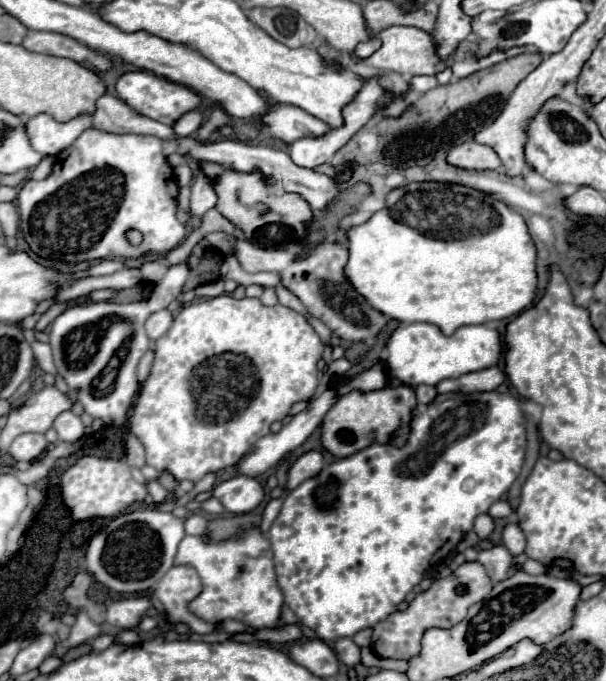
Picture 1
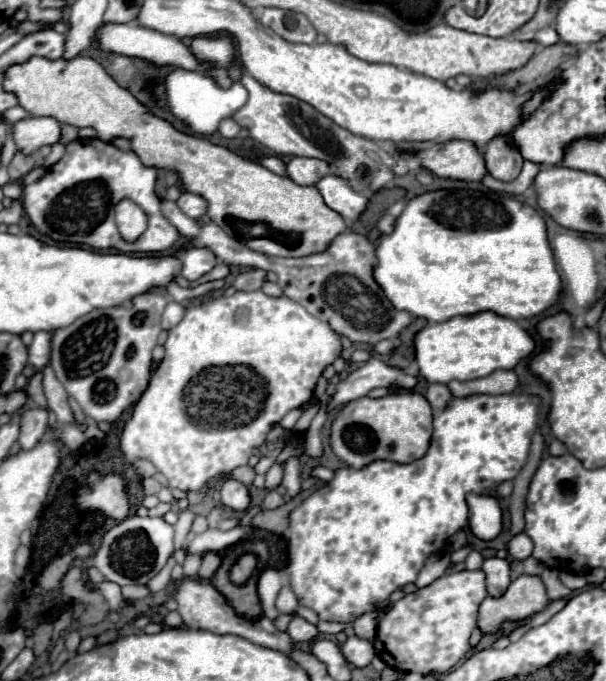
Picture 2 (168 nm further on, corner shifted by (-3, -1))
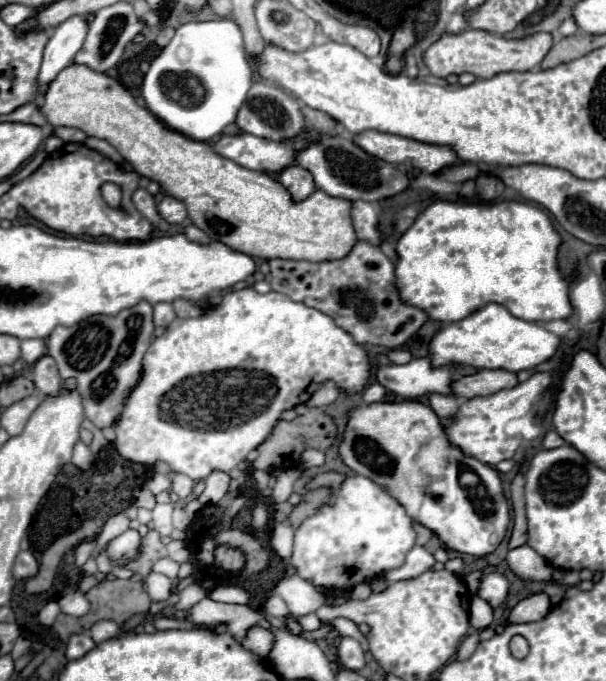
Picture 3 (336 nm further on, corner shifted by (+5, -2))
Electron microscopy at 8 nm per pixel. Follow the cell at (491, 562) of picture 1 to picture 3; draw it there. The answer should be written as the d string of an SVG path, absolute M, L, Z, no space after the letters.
M492 571L484 575L480 591L478 591L478 595L484 601L488 601L492 607L498 607L506 599L506 593L508 593L508 579L502 573Z

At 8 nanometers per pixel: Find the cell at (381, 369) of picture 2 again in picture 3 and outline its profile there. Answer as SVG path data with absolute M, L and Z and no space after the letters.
M426 357L412 359L406 365L382 365L376 373L376 381L382 387L404 399L416 399L426 393L450 395L452 379L450 369L434 369Z

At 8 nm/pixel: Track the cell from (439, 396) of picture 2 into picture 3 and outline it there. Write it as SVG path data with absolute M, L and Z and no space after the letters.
M430 393L428 395L430 407L434 409L434 413L444 419L444 417L452 417L458 411L458 399L454 395L442 395L442 393Z

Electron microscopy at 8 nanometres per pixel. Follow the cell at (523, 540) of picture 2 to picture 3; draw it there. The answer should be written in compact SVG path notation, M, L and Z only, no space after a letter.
M520 545L516 549L510 549L506 555L506 561L510 565L510 569L522 577L522 579L530 579L530 581L554 581L552 577L552 567L546 563L546 559L542 559L532 547L528 545Z

